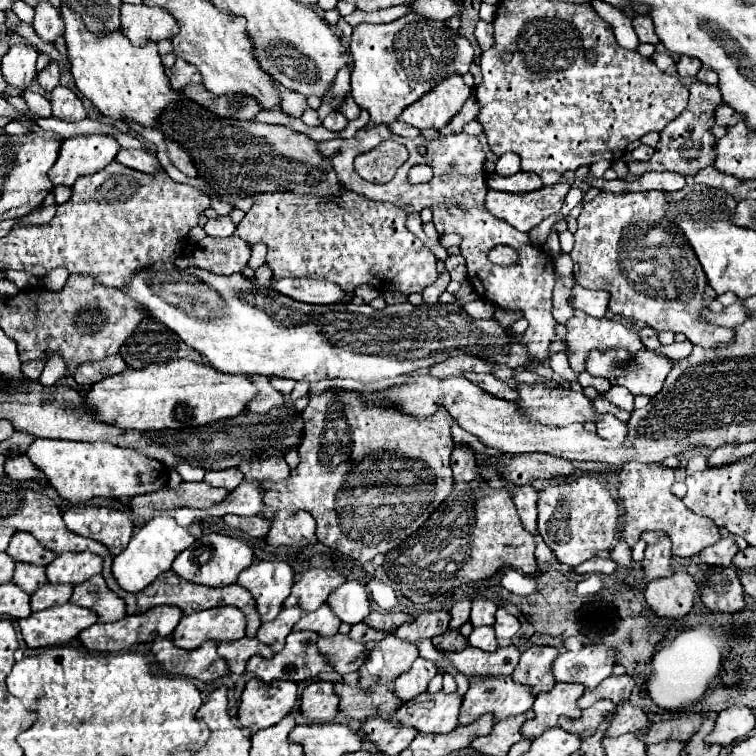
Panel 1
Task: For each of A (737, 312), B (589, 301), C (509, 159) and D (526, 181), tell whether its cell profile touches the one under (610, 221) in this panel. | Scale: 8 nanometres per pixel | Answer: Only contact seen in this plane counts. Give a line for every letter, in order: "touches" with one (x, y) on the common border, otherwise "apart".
A: touches (712, 322)
B: touches (596, 290)
C: apart
D: apart

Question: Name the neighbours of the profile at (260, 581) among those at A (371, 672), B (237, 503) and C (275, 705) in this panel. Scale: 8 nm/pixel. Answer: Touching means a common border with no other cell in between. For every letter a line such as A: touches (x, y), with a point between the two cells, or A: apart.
A: apart
B: apart
C: apart

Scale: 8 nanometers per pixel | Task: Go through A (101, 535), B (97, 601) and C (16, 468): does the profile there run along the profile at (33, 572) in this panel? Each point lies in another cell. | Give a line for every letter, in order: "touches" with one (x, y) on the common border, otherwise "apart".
A: apart
B: apart
C: apart

